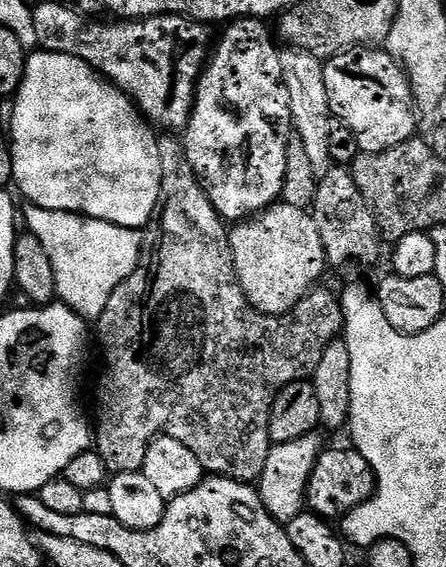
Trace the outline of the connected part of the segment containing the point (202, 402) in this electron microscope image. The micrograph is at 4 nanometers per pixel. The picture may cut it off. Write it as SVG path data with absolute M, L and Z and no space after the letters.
M164 135L158 140L158 159L160 160L160 203L158 206L158 221L160 217L160 226L156 229L156 234L153 235L152 241L147 242L147 252L152 252L156 256L156 262L153 263L152 269L141 267L135 269L125 281L118 283L118 287L114 291L114 295L110 295L110 303L106 303L106 311L102 311L99 321L95 322L94 329L100 332L100 349L104 352L104 369L108 373L104 373L100 377L100 386L96 389L96 401L100 406L96 409L96 421L94 417L94 448L98 455L102 455L102 463L106 463L109 474L115 475L118 473L138 473L141 472L146 463L146 451L150 447L150 443L155 437L169 437L170 439L178 439L178 443L186 443L186 447L190 447L190 451L194 451L194 455L198 455L198 463L202 463L205 474L215 475L218 477L229 477L235 481L246 481L249 483L259 482L262 475L262 467L266 467L266 455L271 451L274 442L270 439L268 428L270 427L270 411L274 407L274 399L282 391L282 387L286 387L295 381L306 381L311 379L314 371L318 367L318 363L322 360L322 351L326 351L326 347L330 347L332 341L337 340L344 331L344 306L341 298L336 297L330 290L324 289L325 287L317 287L312 290L308 296L303 297L301 301L296 304L296 308L290 313L283 313L280 317L271 317L265 313L259 313L258 310L253 309L249 305L246 295L242 291L242 287L236 278L236 268L234 267L234 259L232 258L232 248L228 242L228 234L230 232L229 226L226 224L224 218L218 215L218 211L214 211L214 203L210 203L210 199L206 195L206 191L202 187L202 183L198 179L198 175L194 171L194 167L190 167L190 159L184 150L184 142L179 136Z

